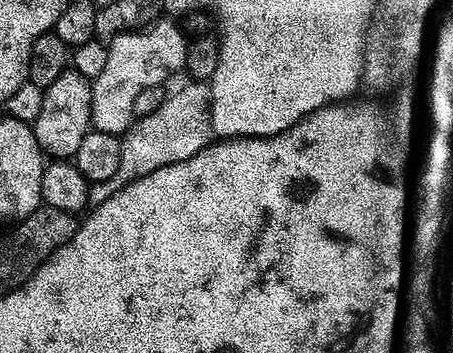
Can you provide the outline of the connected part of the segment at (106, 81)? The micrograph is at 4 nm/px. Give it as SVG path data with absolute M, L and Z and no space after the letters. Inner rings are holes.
M156 18L147 23L143 30L126 31L109 39L104 67L102 67L100 74L92 79L90 87L90 120L93 129L115 136L125 134L136 118L133 108L133 101L136 100L136 96L139 96L140 92L146 88L168 83L170 75L186 66L188 42L187 39L184 40L186 38L185 33L179 29L173 19L164 19Z

